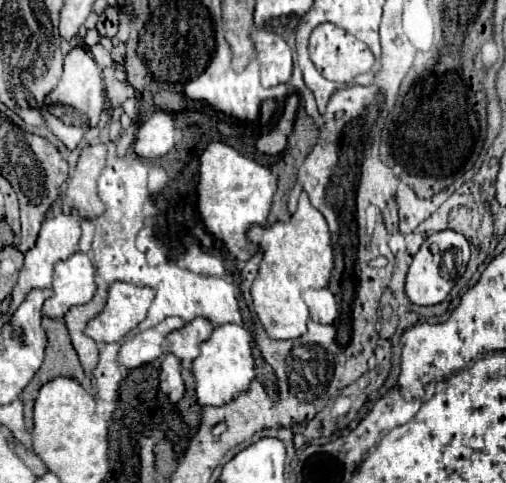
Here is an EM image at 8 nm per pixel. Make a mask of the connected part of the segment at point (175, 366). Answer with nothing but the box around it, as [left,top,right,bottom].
[161,354,185,404]

